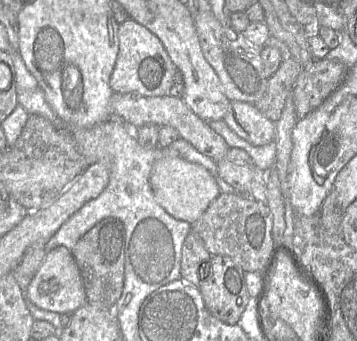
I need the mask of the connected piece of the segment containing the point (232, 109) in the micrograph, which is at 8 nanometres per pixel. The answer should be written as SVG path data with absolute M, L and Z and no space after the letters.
M231 101L224 121L239 137L253 146L267 145L275 140L275 123L266 118L254 104Z

